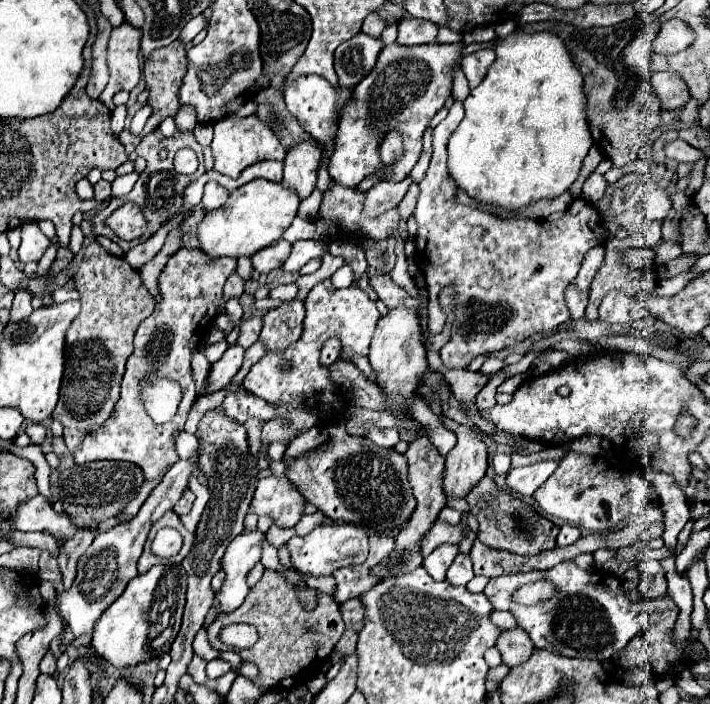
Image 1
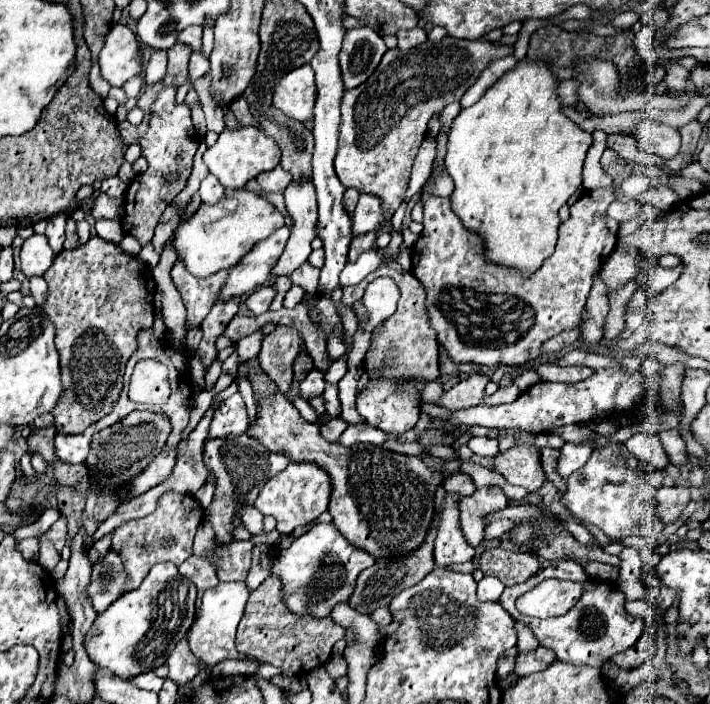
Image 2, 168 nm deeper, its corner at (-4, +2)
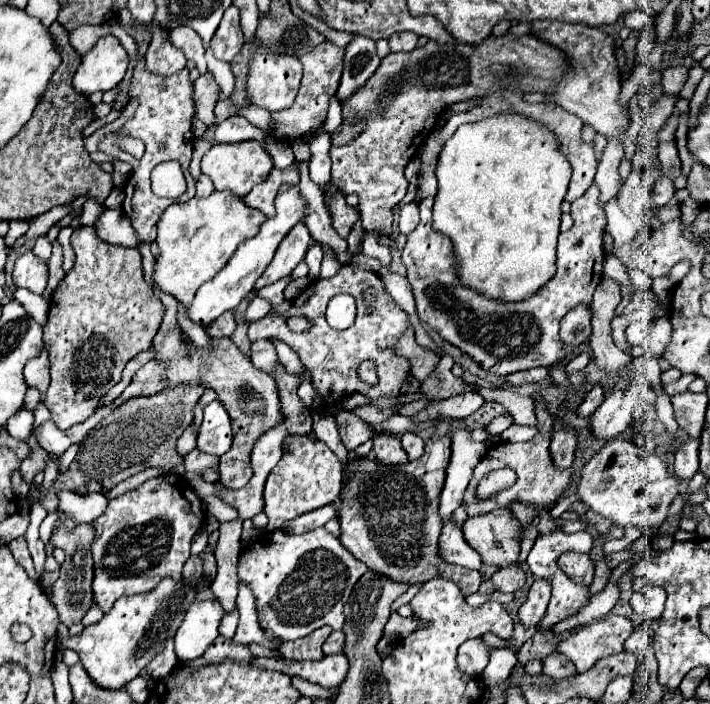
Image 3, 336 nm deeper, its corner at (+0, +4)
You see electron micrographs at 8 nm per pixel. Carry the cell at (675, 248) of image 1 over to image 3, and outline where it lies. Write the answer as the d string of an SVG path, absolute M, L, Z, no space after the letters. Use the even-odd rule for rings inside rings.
M682 260L682 262L674 264L674 266L672 266L672 270L670 270L670 274L668 274L670 282L672 282L672 284L678 284L678 282L684 278L684 274L688 272L688 268L690 268L690 262L686 262L686 260Z

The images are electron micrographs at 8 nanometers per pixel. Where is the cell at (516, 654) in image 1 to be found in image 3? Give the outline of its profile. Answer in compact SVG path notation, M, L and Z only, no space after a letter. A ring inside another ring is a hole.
M554 652L546 658L542 658L542 672L552 678L566 678L566 676L576 674L576 668L564 654Z

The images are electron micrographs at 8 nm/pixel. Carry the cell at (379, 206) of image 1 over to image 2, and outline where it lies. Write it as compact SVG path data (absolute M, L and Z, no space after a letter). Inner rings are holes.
M362 194L352 214L352 234L360 236L370 230L376 230L378 210L382 210L382 206L378 206L378 198L370 198L368 194Z

